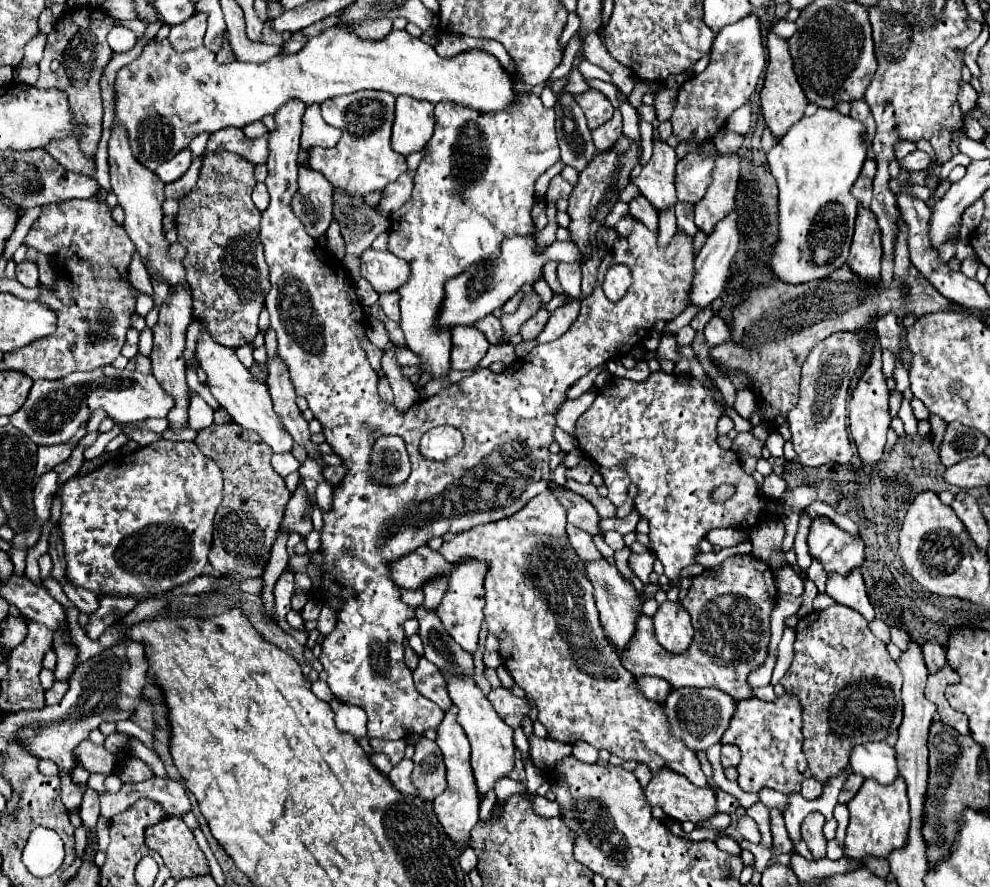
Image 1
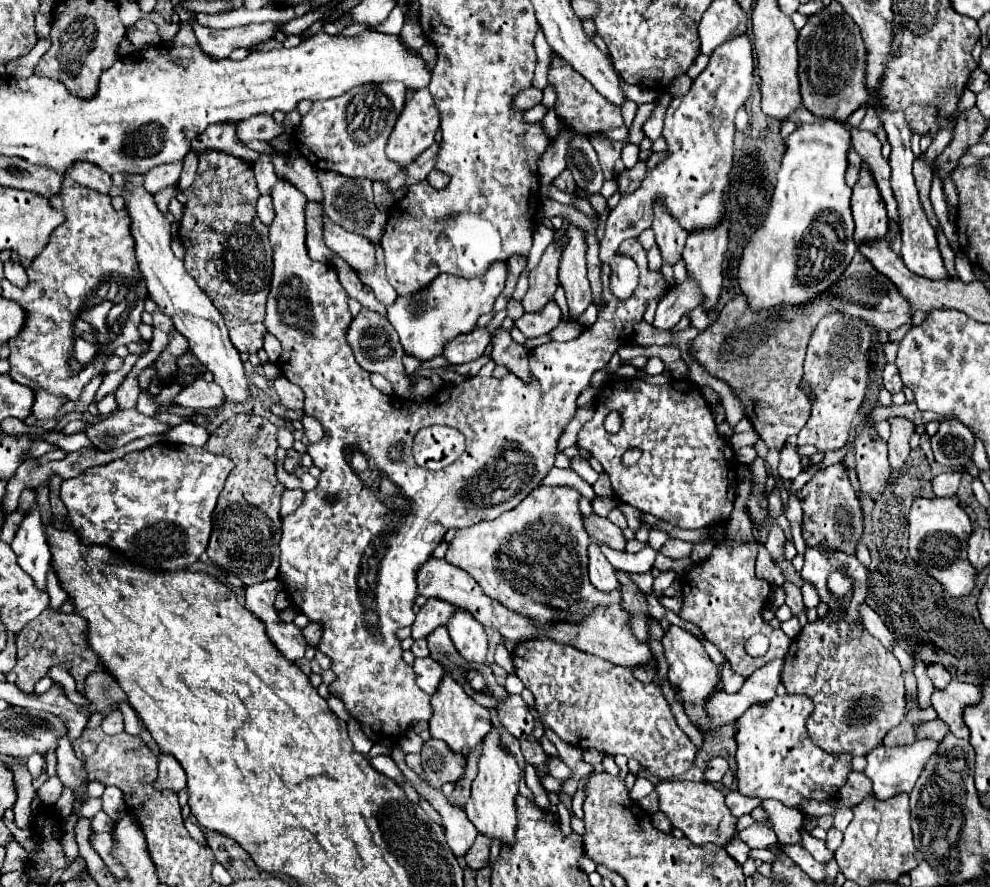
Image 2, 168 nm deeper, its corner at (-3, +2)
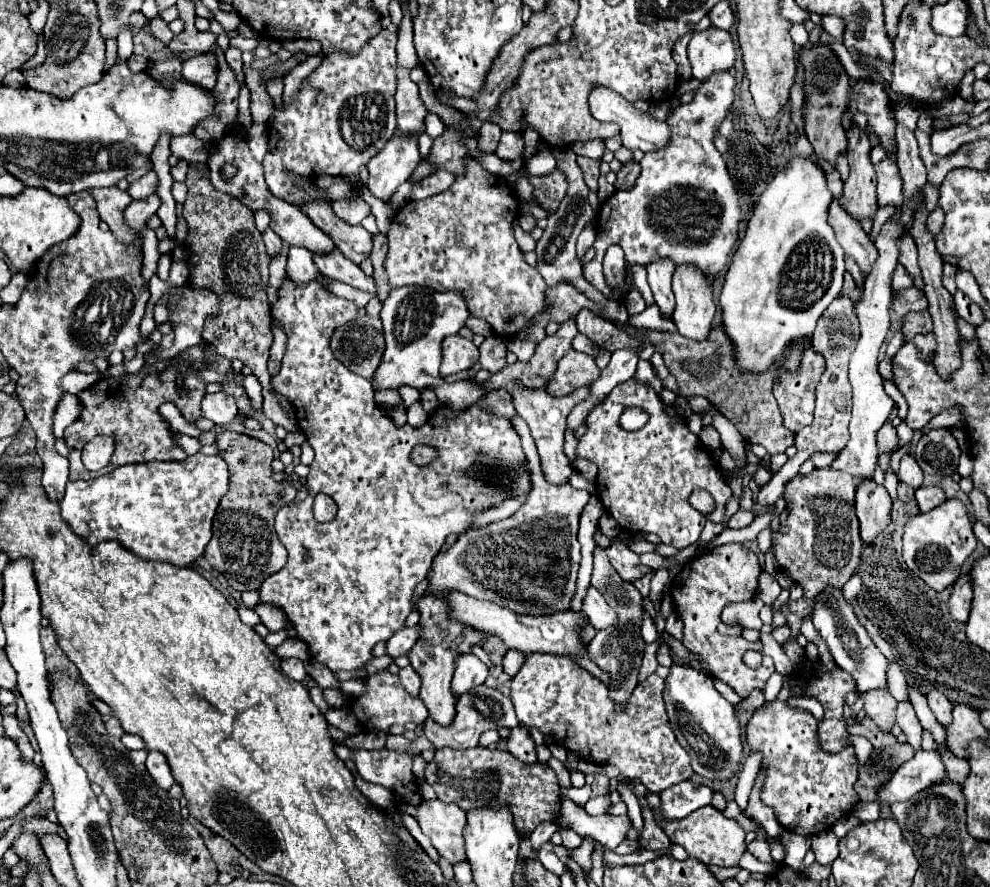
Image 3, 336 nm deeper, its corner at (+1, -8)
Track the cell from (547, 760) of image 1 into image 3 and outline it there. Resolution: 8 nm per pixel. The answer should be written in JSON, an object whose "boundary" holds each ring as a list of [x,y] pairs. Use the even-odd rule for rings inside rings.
{"boundary":[[[560,796],[558,824],[568,824],[576,834],[592,836],[608,848],[616,848],[626,838],[626,832],[632,828],[628,816],[590,816],[584,808],[574,804],[566,796]]]}

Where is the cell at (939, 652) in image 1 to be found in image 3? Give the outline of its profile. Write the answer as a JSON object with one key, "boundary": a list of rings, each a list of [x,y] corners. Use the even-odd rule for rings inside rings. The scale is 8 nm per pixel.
{"boundary":[[[934,688],[934,690],[928,692],[926,698],[928,698],[928,706],[930,706],[930,710],[934,712],[936,720],[938,720],[942,726],[950,724],[950,720],[952,720],[952,702],[944,696],[944,692],[938,690],[938,688]]]}

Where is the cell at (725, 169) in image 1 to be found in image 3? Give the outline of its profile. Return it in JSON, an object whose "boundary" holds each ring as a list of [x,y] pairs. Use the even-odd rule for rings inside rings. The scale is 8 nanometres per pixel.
{"boundary":[[[680,264],[674,272],[672,290],[676,294],[672,320],[678,332],[684,338],[706,340],[716,314],[710,278],[698,272],[694,264]]]}

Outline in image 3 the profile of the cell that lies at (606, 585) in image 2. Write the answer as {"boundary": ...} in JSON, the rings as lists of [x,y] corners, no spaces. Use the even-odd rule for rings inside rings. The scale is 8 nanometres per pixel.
{"boundary":[[[592,584],[588,586],[588,592],[582,600],[582,612],[586,612],[586,616],[590,616],[590,624],[596,630],[608,628],[616,620],[616,612],[608,606],[604,596]]]}

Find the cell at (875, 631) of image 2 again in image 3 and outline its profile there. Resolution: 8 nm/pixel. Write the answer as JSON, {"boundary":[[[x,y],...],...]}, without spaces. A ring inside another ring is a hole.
{"boundary":[[[890,662],[890,666],[888,666],[888,688],[890,688],[890,692],[896,696],[898,702],[908,700],[906,680],[904,680],[904,674],[902,674],[898,662]]]}

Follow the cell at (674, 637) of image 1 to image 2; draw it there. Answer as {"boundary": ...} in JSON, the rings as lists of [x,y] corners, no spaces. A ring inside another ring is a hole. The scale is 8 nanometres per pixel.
{"boundary":[[[670,626],[670,630],[664,634],[662,638],[664,644],[664,654],[668,660],[668,682],[670,686],[676,690],[676,700],[684,706],[684,712],[688,716],[688,720],[696,726],[698,720],[702,722],[702,718],[706,718],[706,698],[710,698],[716,692],[720,674],[716,664],[710,660],[710,656],[706,654],[704,646],[686,630],[678,628],[678,626]]]}

